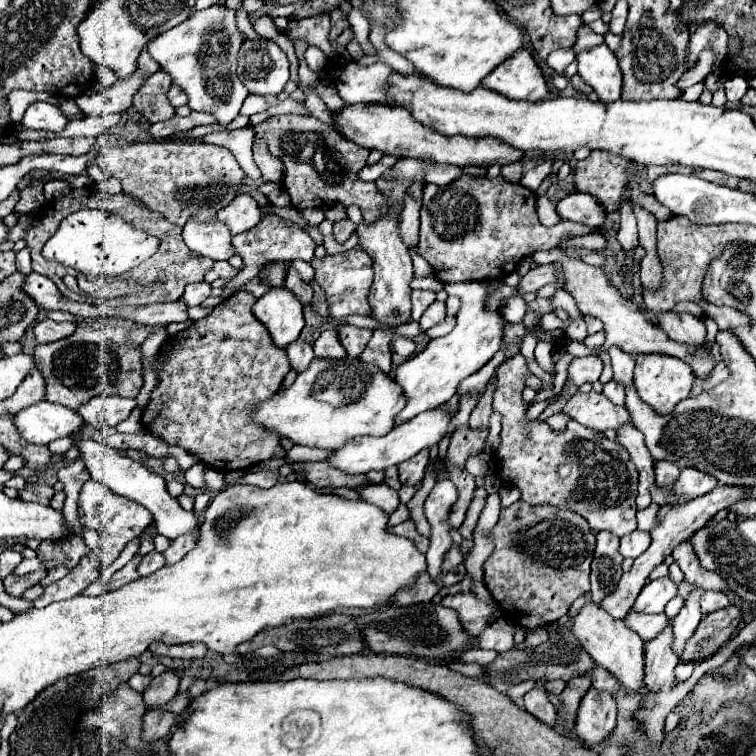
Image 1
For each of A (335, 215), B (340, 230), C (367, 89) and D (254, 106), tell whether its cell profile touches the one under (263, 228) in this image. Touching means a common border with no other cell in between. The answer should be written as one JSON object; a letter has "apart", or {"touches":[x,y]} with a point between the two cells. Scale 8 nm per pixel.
{"A":"apart","B":"apart","C":"apart","D":"apart"}

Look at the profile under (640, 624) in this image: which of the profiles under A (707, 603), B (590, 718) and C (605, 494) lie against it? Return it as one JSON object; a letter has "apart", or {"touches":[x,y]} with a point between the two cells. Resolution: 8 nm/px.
{"A":"apart","B":"apart","C":"apart"}

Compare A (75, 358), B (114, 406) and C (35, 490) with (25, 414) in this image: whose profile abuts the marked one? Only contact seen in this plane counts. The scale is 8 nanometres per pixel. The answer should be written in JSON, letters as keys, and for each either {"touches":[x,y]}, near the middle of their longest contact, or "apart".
{"A":{"touches":[60,404]},"B":{"touches":[81,417]},"C":"apart"}

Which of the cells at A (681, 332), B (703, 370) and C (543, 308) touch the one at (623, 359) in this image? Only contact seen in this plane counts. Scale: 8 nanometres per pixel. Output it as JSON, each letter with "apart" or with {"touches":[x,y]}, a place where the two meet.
{"A":"apart","B":{"touches":[621,350]},"C":"apart"}

